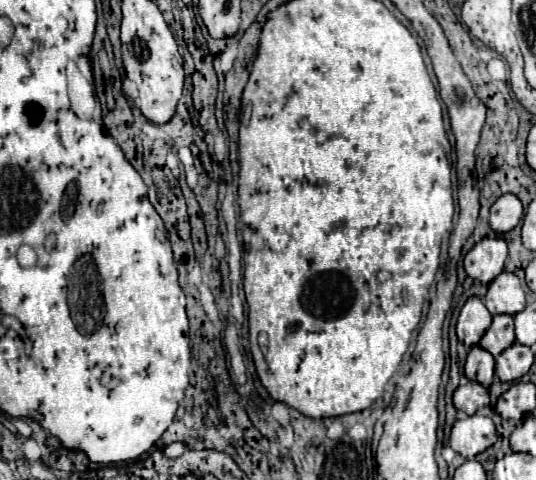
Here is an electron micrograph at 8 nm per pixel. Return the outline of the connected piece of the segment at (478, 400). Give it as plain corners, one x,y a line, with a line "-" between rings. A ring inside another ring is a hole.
468,382
454,390
454,406
464,414
474,414
478,408
490,404
488,390
480,382

